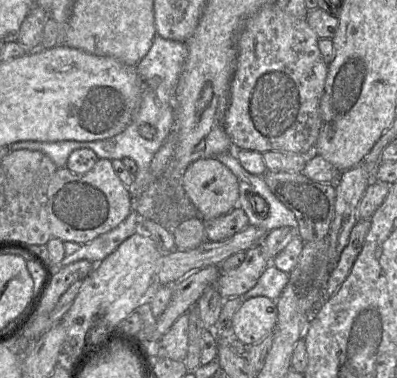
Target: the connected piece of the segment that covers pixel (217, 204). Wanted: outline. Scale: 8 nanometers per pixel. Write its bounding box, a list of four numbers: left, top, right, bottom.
[182,158,239,220]

